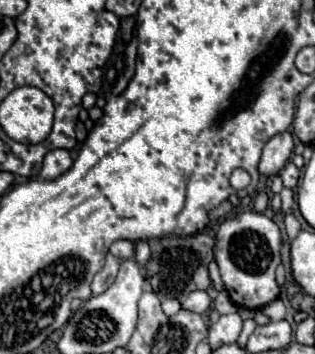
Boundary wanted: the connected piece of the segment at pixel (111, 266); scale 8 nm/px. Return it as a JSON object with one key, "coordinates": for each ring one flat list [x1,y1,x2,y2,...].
{"coordinates":[[108,253,104,267,96,273,96,277,94,277,94,281,92,281,92,293,94,293,94,295,104,293,104,291,112,285,114,277,116,277,116,273,118,273,118,265,120,265,120,261,118,261,114,255]]}

